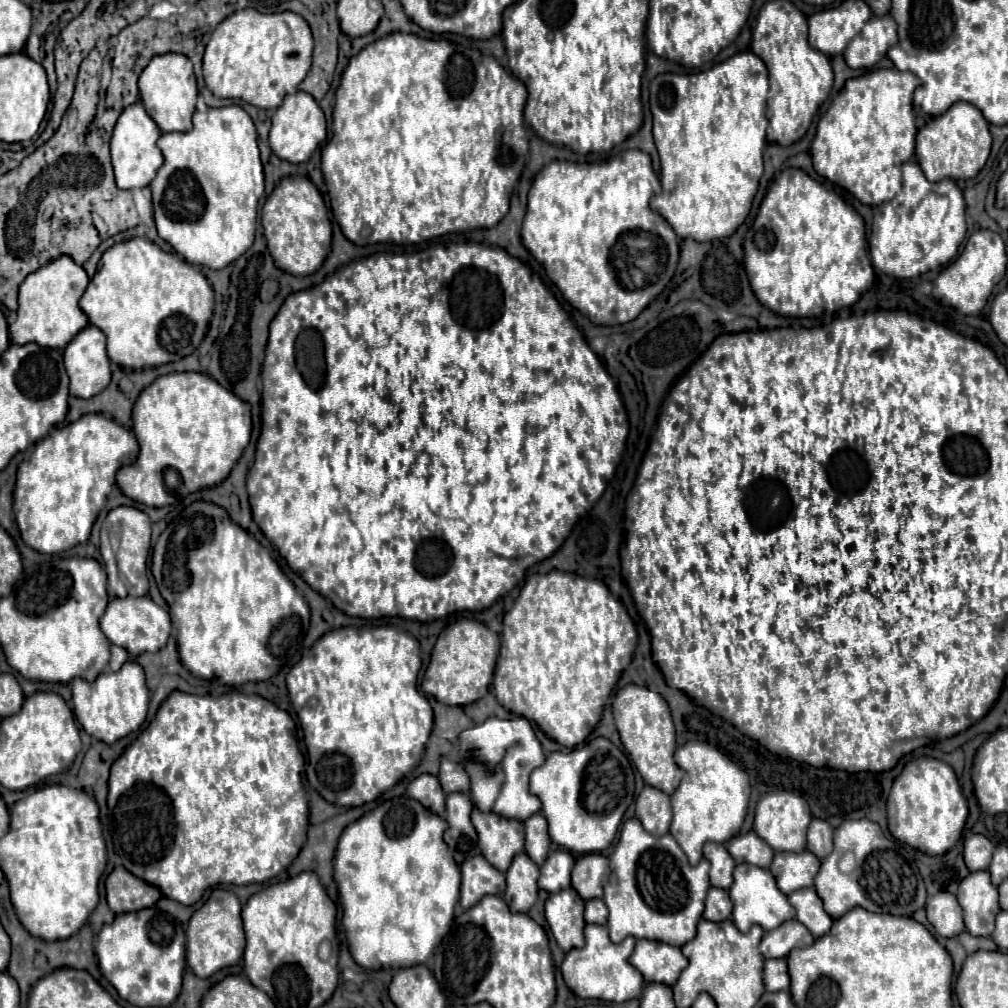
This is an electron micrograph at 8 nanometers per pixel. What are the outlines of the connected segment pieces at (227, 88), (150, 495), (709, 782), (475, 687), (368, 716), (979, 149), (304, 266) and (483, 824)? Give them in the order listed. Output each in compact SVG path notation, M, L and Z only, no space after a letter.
M254 9L236 11L214 29L206 45L202 67L206 87L222 99L242 99L254 107L276 109L310 71L312 47L310 27L296 13L264 15Z
M170 373L158 377L140 393L132 411L132 431L138 439L140 455L132 465L118 471L116 483L120 491L136 503L146 507L166 507L176 505L194 491L216 487L228 477L234 463L242 457L250 443L252 411L246 401L204 373Z
M692 741L680 747L674 761L684 771L684 777L676 789L676 801L672 795L674 817L670 835L674 835L682 851L688 855L690 865L696 865L702 859L702 845L706 841L724 843L740 831L750 797L748 775L722 751L702 741Z
M458 619L454 625L450 625L438 635L438 641L430 657L430 665L424 673L422 691L434 695L444 705L456 707L464 707L482 699L492 683L498 647L500 647L498 635L490 631L484 623Z
M342 627L336 631L330 631L322 635L310 649L310 653L292 667L292 671L286 675L286 687L290 695L290 703L300 719L302 731L304 731L304 743L308 751L308 765L306 765L306 779L308 783L328 801L340 807L360 807L364 803L374 801L378 795L384 791L392 789L404 775L408 775L422 759L424 745L430 737L432 731L432 707L428 705L428 699L418 691L418 671L422 667L420 659L420 645L418 641L404 631L398 631L394 627L372 627L372 629L362 629L362 627Z
M960 101L960 103L954 103L954 107L950 107L946 113L934 117L928 125L924 125L918 131L916 159L926 179L930 181L972 179L984 167L990 155L990 145L992 145L992 137L984 115L974 105Z
M284 177L276 185L276 189L262 207L262 227L274 265L290 275L312 275L320 269L330 251L332 227L326 215L326 205L322 195L308 177Z
M478 809L472 811L472 819L480 837L480 853L492 867L506 873L514 855L524 851L524 823Z

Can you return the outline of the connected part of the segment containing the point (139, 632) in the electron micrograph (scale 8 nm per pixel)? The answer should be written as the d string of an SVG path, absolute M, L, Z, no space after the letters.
M126 597L126 599L112 599L108 603L106 613L100 619L100 627L104 631L104 635L108 637L108 641L112 645L124 647L130 657L138 657L142 653L156 653L160 651L172 631L172 623L170 623L170 615L164 607L156 605L150 597Z

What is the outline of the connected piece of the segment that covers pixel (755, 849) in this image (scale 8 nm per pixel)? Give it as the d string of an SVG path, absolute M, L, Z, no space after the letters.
M754 831L746 835L736 835L732 841L728 841L726 849L736 863L750 863L764 869L770 867L774 857L774 851Z

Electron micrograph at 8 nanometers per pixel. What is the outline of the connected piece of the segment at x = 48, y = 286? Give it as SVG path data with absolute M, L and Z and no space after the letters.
M68 255L40 267L38 271L30 273L18 295L18 319L10 325L12 341L18 345L38 343L40 347L54 347L64 349L78 331L88 325L88 317L78 307L78 301L88 285L86 271L74 263Z

